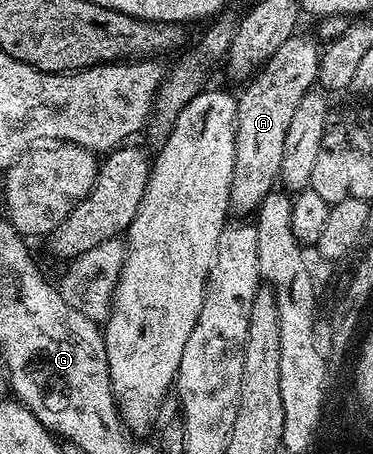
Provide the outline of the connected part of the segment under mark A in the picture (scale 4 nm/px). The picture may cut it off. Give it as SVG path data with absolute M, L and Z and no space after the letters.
M295 31L280 48L273 53L266 64L253 74L254 82L237 98L238 126L234 129L234 166L232 167L232 187L230 188L230 207L236 214L257 210L261 201L275 188L279 180L280 159L284 159L284 139L288 135L288 126L296 106L304 95L315 88L318 80L318 62L320 45L313 36Z

